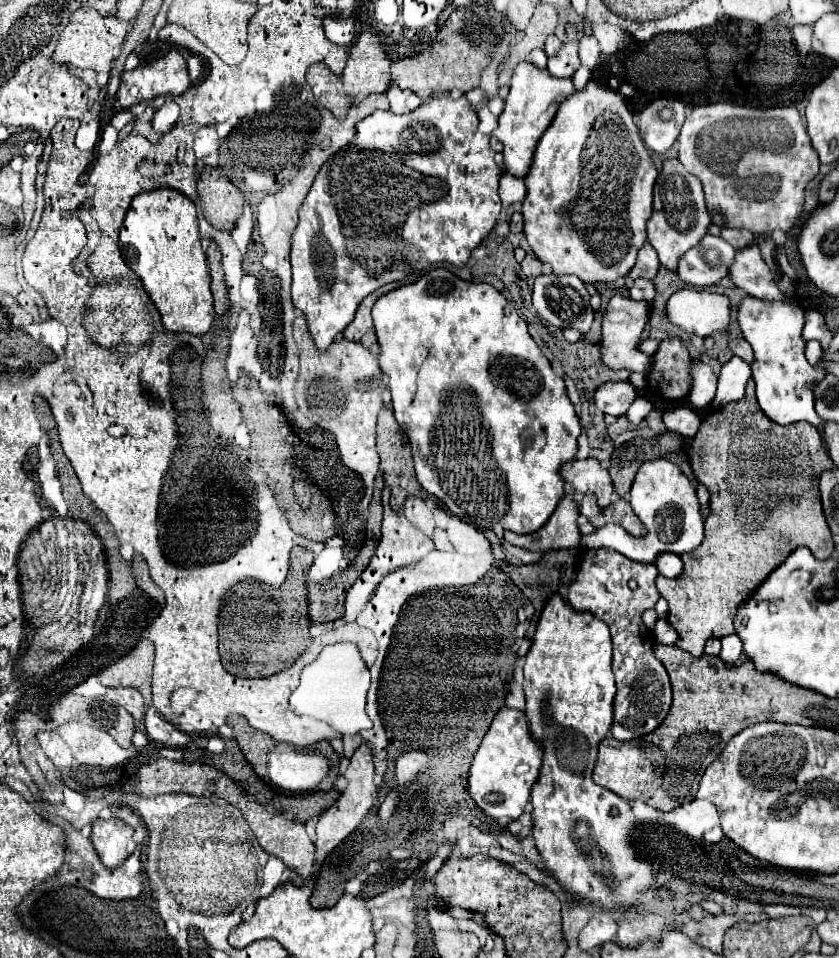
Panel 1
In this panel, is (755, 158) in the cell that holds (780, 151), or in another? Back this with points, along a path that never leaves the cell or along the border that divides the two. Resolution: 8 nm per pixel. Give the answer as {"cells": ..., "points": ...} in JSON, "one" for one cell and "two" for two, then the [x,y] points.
{"cells":"one","points":[[776,161]]}

